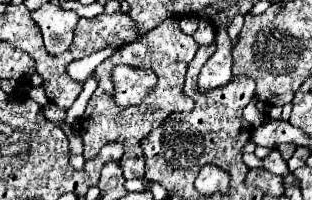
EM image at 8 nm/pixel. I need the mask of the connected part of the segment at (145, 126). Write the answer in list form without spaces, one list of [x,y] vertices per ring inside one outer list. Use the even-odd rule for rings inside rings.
[[[173,19],[173,21],[161,23],[157,29],[153,29],[153,33],[145,35],[141,42],[137,40],[133,42],[133,45],[121,47],[119,51],[109,58],[109,61],[105,61],[103,65],[98,65],[95,69],[97,89],[95,89],[93,97],[89,99],[87,111],[79,119],[81,137],[83,137],[83,157],[85,159],[93,159],[105,143],[121,141],[125,145],[125,155],[123,155],[123,161],[121,161],[125,179],[143,177],[145,175],[145,155],[143,155],[143,149],[141,149],[141,141],[153,129],[157,129],[161,125],[161,121],[167,119],[171,113],[191,111],[193,109],[193,101],[183,95],[183,83],[185,83],[187,67],[198,48],[199,45],[193,37],[183,33],[179,29],[179,21]],[[120,64],[129,64],[141,69],[151,69],[151,71],[157,73],[157,86],[139,105],[119,107],[113,101],[111,71],[113,67]]]

